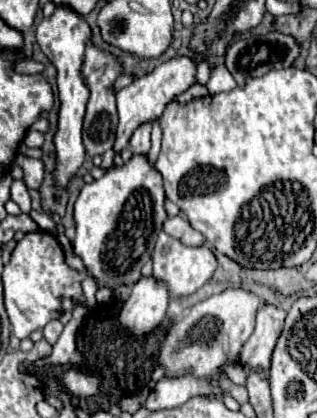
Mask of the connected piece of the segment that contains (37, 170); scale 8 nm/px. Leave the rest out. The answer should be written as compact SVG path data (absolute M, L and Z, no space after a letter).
M18 154L16 164L24 168L24 182L26 186L30 189L38 189L42 180L44 180L44 162Z

